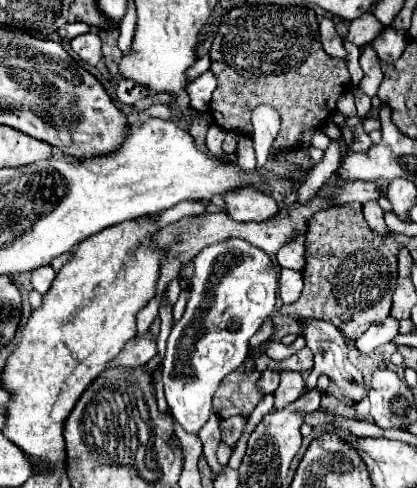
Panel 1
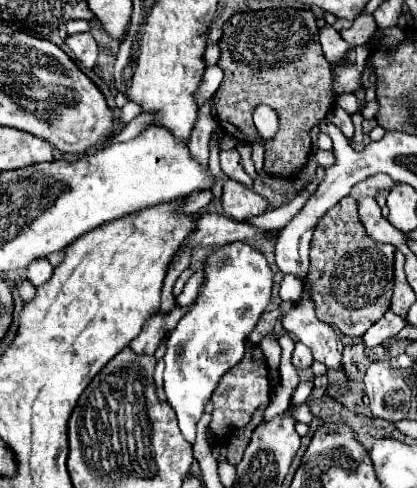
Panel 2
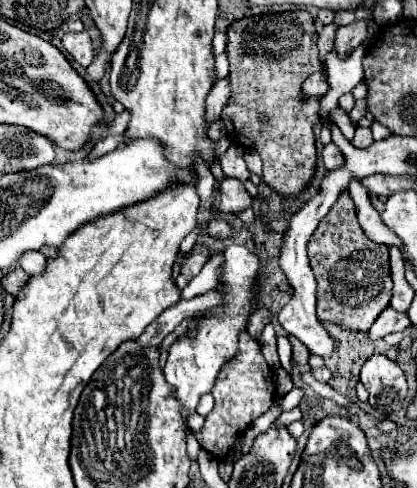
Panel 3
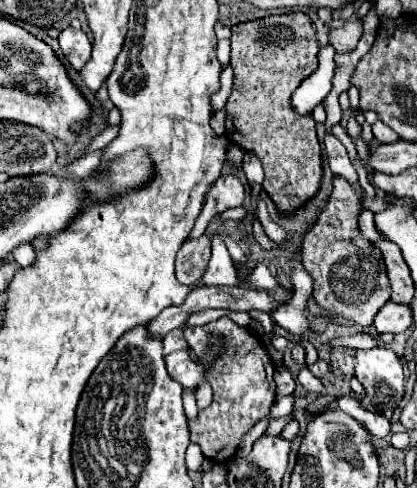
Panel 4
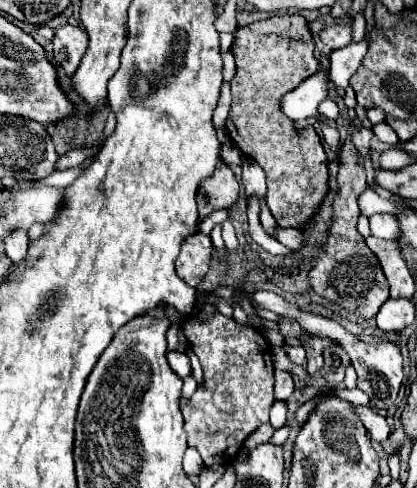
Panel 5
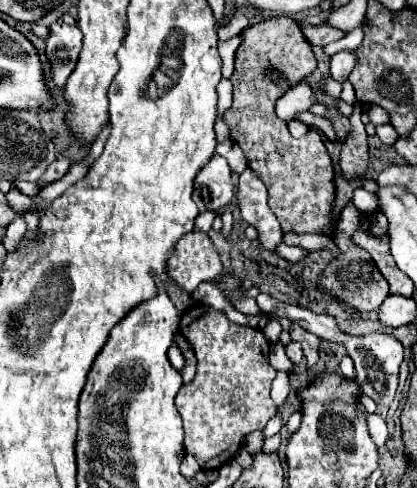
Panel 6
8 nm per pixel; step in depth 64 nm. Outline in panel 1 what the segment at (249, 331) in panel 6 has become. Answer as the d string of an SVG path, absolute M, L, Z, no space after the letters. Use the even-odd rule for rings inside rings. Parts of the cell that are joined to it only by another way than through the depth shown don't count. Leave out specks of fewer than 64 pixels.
M242 368L232 372L232 376L226 376L224 384L220 384L220 388L216 390L214 412L220 418L228 418L234 414L250 414L262 400L262 394L256 388L258 376L258 370L246 376Z

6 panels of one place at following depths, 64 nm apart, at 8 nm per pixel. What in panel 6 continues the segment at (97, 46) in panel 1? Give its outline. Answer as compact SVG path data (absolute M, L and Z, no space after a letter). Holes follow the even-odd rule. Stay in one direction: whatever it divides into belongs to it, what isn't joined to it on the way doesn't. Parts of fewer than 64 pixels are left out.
M56 22L50 26L50 36L46 38L46 56L52 62L52 80L64 86L66 78L72 74L78 54L82 50L82 32L78 26L68 26Z

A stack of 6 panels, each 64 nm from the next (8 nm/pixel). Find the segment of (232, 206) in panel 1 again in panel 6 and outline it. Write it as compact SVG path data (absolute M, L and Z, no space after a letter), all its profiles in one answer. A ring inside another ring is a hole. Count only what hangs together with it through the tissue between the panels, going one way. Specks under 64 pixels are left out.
M212 156L212 164L196 176L194 184L194 202L200 212L206 210L224 210L236 194L232 180L232 170L222 156Z

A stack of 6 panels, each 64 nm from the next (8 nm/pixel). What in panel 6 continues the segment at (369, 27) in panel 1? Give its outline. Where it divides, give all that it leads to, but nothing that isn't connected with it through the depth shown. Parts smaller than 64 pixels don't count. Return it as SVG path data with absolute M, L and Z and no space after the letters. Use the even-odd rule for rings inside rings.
M320 24L320 26L304 26L304 36L308 36L310 44L316 46L326 46L330 42L336 42L346 36L346 32L332 28L330 24Z

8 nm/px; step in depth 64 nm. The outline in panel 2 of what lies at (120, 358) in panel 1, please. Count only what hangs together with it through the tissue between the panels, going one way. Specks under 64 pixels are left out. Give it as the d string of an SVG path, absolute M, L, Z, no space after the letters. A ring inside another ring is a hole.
M176 306L176 308L174 308L170 314L166 314L166 316L156 314L154 318L150 318L150 320L144 324L140 336L136 336L136 338L128 344L128 348L130 348L134 354L154 354L156 348L160 346L160 340L164 338L164 334L166 334L168 330L172 330L172 328L178 324L178 320L180 320L188 310L190 310L190 306L186 306L186 308L178 308L178 306Z

